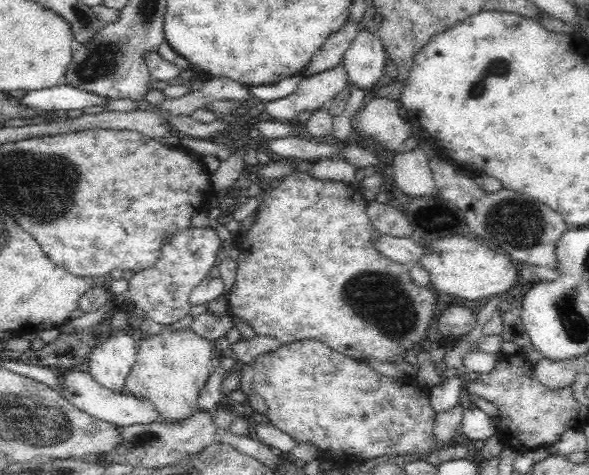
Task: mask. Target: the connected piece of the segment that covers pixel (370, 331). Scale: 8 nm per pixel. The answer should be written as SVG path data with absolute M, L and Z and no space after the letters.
M295 171L273 184L273 186L266 188L265 196L258 206L256 221L248 231L245 240L239 243L240 256L237 261L237 265L239 265L237 268L237 283L227 293L228 310L231 316L235 315L237 318L243 318L245 322L253 327L255 335L275 338L281 342L281 345L314 339L325 343L329 349L343 352L343 354L347 352L351 358L371 356L371 358L381 360L381 362L403 360L399 356L401 348L409 350L413 344L421 342L427 336L427 328L433 322L433 314L435 314L435 296L431 294L431 290L413 284L410 280L410 274L404 269L403 264L393 262L391 258L385 257L385 255L379 253L379 250L375 249L375 246L371 245L371 241L374 241L377 232L374 232L373 227L369 224L366 203L367 200L357 187L338 180L319 180L311 176L308 171Z

